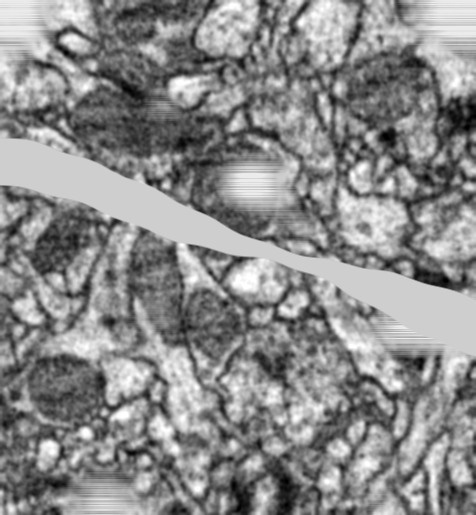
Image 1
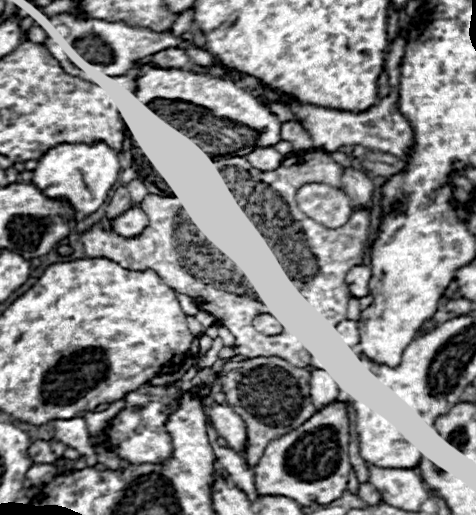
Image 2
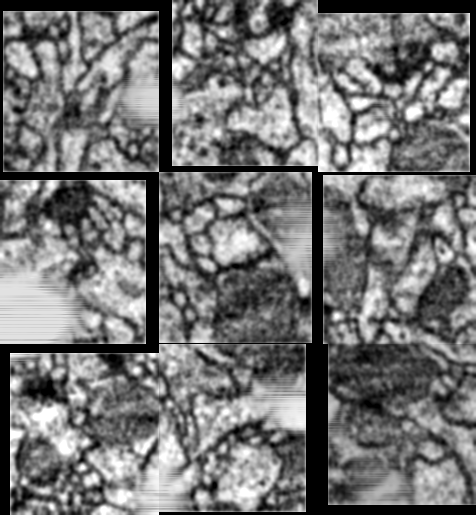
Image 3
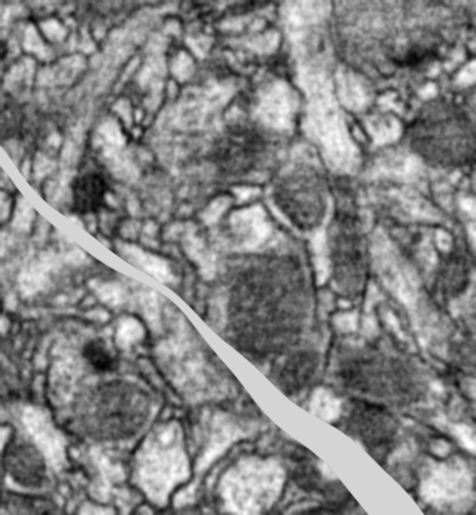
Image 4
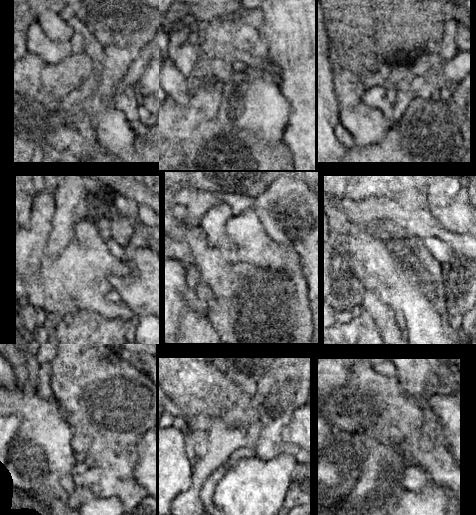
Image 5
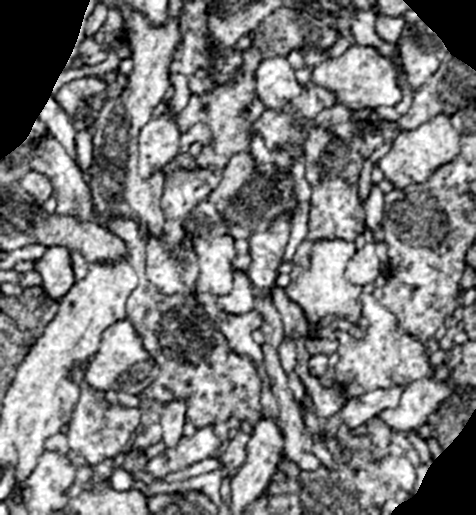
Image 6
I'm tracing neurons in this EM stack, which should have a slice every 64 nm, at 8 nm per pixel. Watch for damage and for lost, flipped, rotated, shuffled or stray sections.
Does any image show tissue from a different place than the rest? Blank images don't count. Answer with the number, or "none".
2

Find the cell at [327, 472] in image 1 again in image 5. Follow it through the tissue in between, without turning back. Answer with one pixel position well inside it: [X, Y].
[185, 58]

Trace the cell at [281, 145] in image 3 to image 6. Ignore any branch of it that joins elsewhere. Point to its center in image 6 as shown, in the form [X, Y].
[120, 362]

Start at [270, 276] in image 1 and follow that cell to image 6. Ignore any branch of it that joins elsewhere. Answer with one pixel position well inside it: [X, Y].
[209, 234]

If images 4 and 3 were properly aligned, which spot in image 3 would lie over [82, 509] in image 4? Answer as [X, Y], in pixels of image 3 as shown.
[97, 512]

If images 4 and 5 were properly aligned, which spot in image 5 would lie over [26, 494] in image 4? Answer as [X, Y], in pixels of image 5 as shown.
[29, 488]

